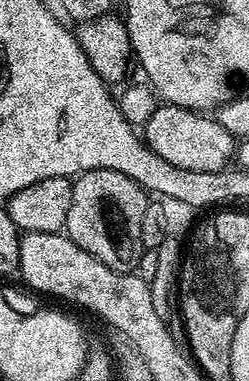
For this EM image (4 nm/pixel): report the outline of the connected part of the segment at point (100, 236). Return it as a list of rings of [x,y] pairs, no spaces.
[[[103,168],[88,170],[73,181],[72,202],[64,227],[65,235],[76,242],[80,250],[104,262],[104,266],[117,272],[133,273],[144,251],[140,242],[140,225],[147,203],[146,189],[128,178],[128,174]]]

